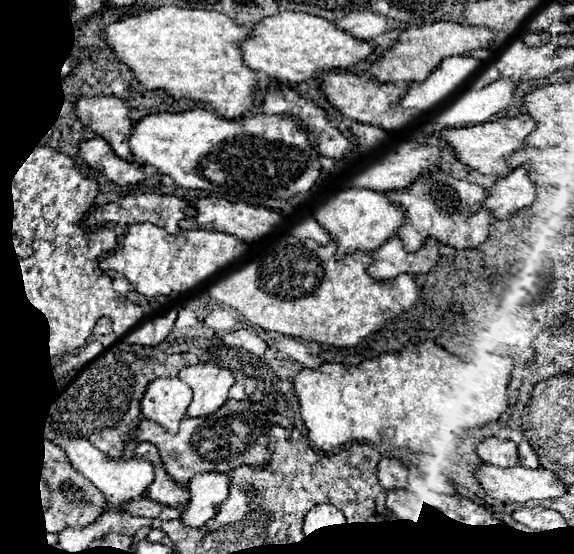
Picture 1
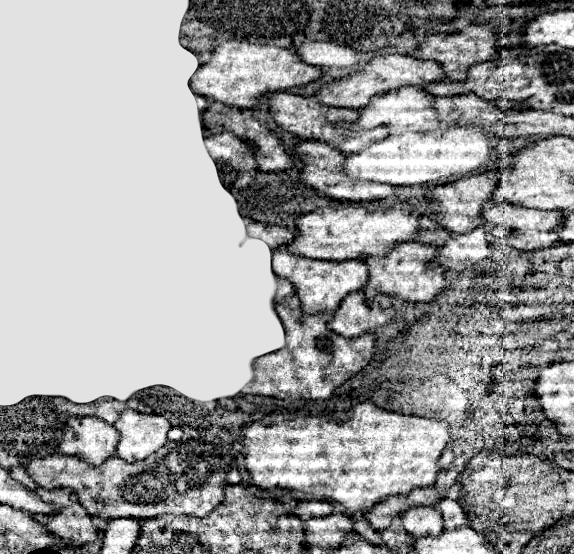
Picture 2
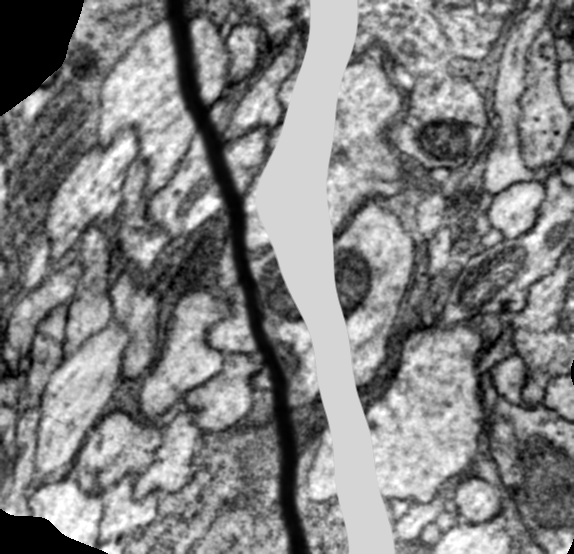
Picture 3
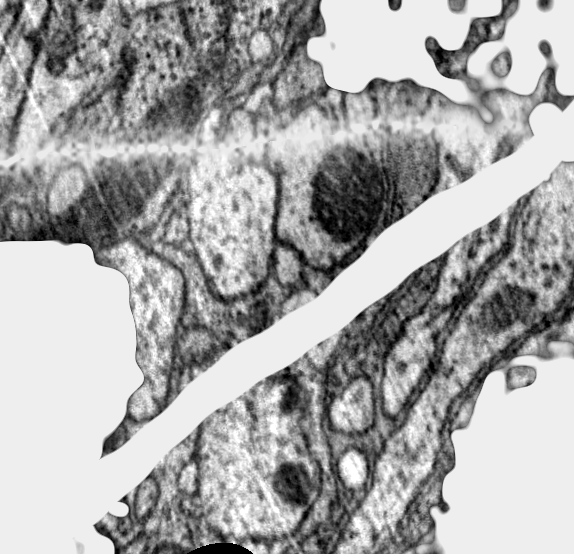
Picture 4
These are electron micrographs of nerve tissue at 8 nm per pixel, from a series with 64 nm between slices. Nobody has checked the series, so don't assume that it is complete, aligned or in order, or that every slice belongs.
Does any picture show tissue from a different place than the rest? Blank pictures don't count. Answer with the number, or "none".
4

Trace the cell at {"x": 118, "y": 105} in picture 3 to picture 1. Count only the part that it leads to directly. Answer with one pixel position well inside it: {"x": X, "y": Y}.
{"x": 193, "y": 54}

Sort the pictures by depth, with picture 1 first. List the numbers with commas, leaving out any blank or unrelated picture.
1, 2, 3

